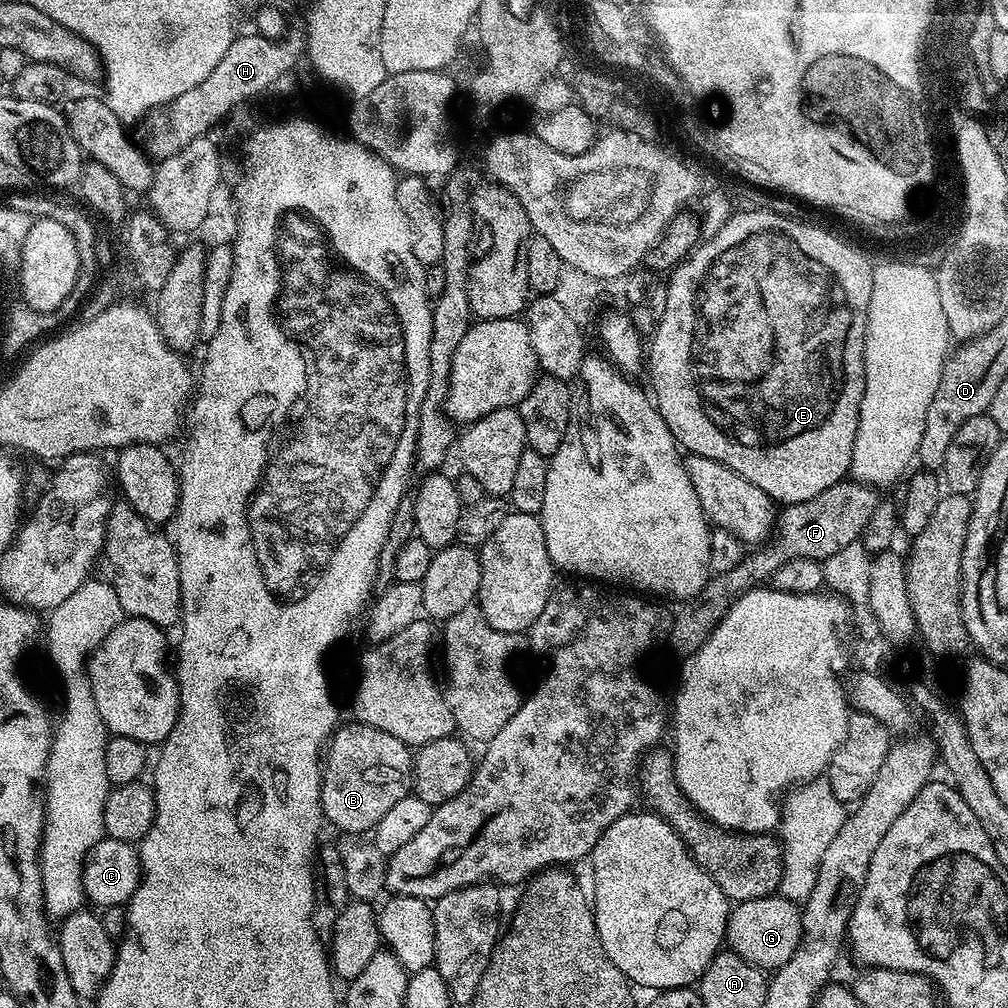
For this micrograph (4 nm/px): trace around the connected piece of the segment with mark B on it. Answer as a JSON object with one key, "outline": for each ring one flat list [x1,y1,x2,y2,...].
{"outline":[[359,722,341,723,333,732,326,748,326,759,322,764,320,782,320,805,324,811,324,820,344,832,368,832,375,829,376,824,384,817,390,806,402,802,412,791,412,765,414,752,407,744,403,744,394,734,386,734,374,726,366,726]]}

